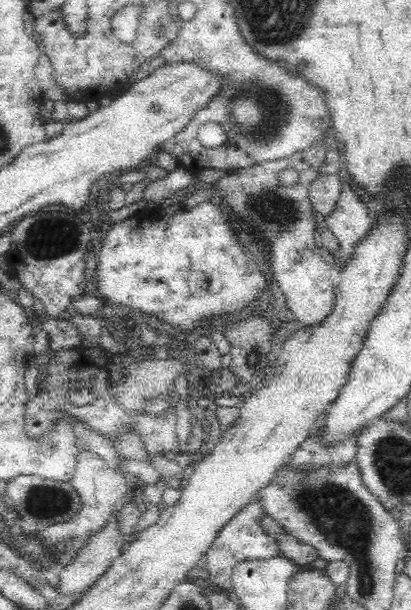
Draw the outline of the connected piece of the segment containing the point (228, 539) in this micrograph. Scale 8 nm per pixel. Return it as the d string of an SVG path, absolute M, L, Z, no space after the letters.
M250 502L242 508L229 522L221 526L221 530L215 534L207 552L206 564L201 567L201 571L213 584L225 590L227 593L233 593L230 585L231 564L237 560L259 560L269 557L277 557L279 546L274 537L267 535L259 526L258 517L262 515L257 503Z

